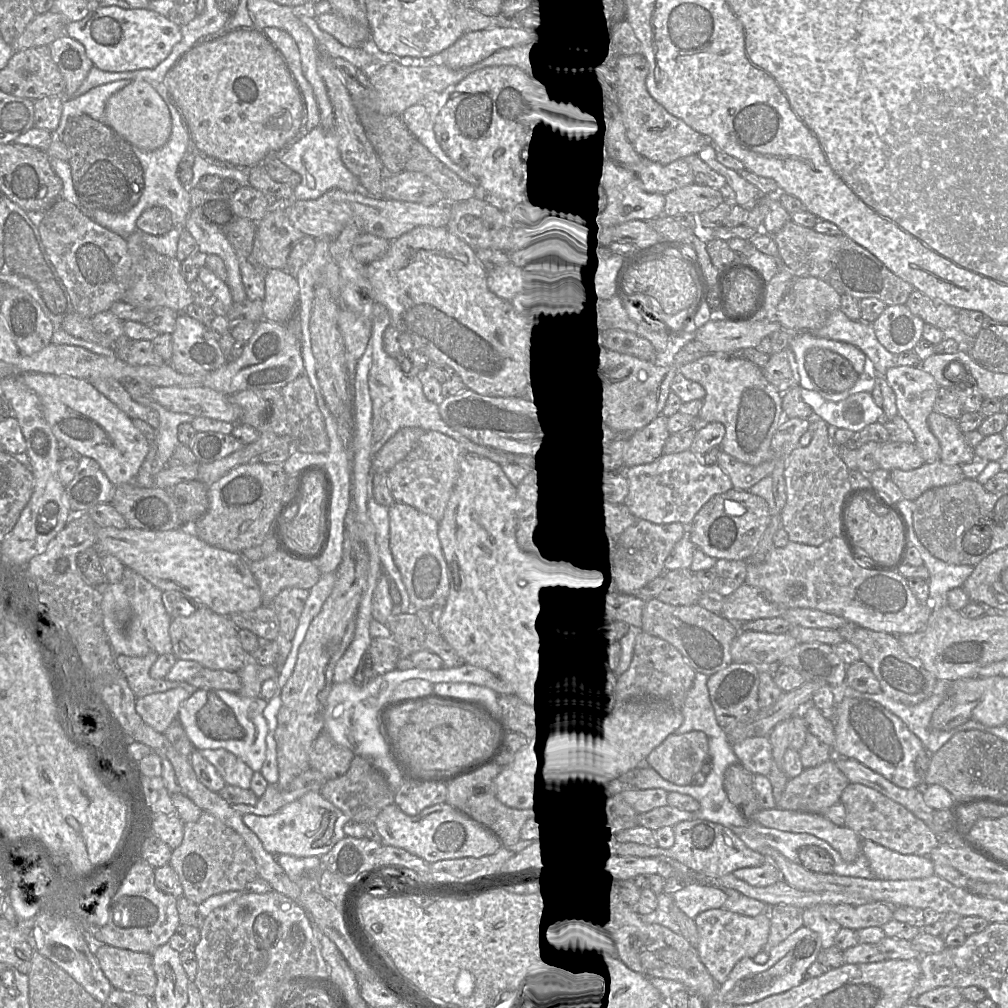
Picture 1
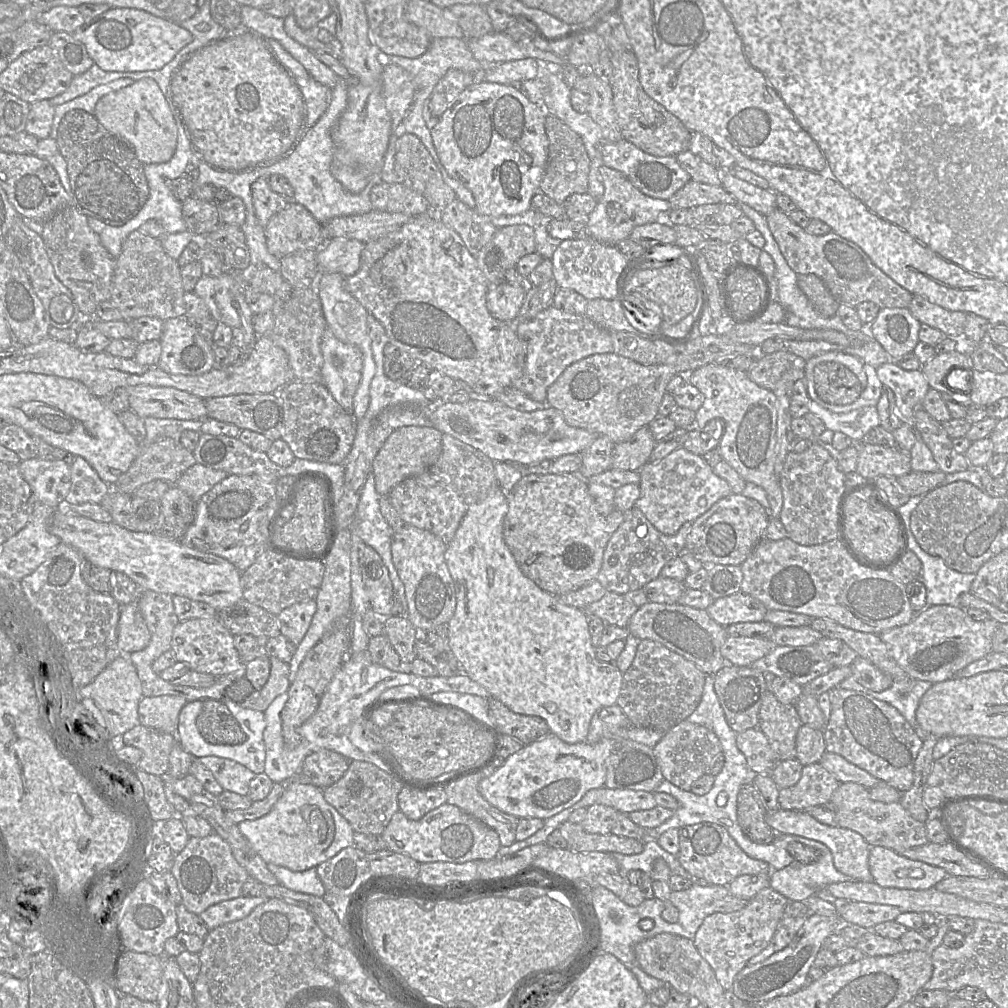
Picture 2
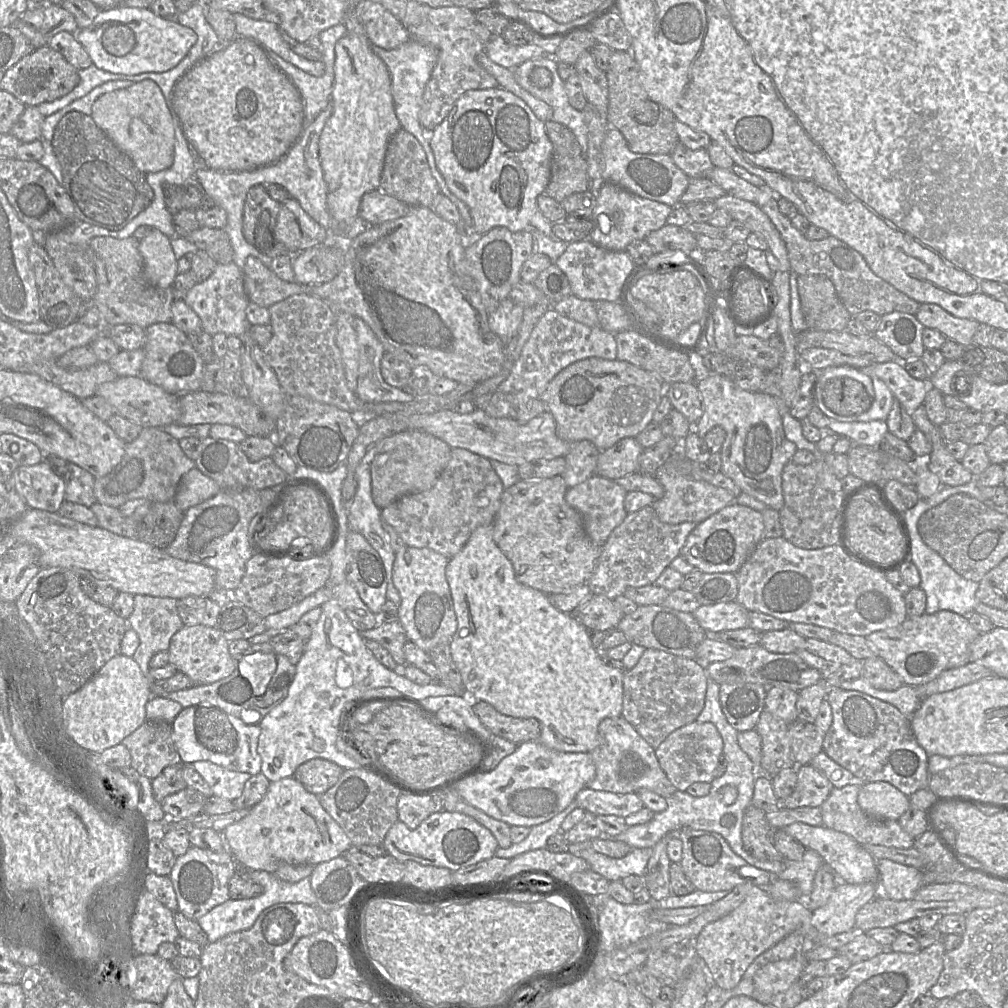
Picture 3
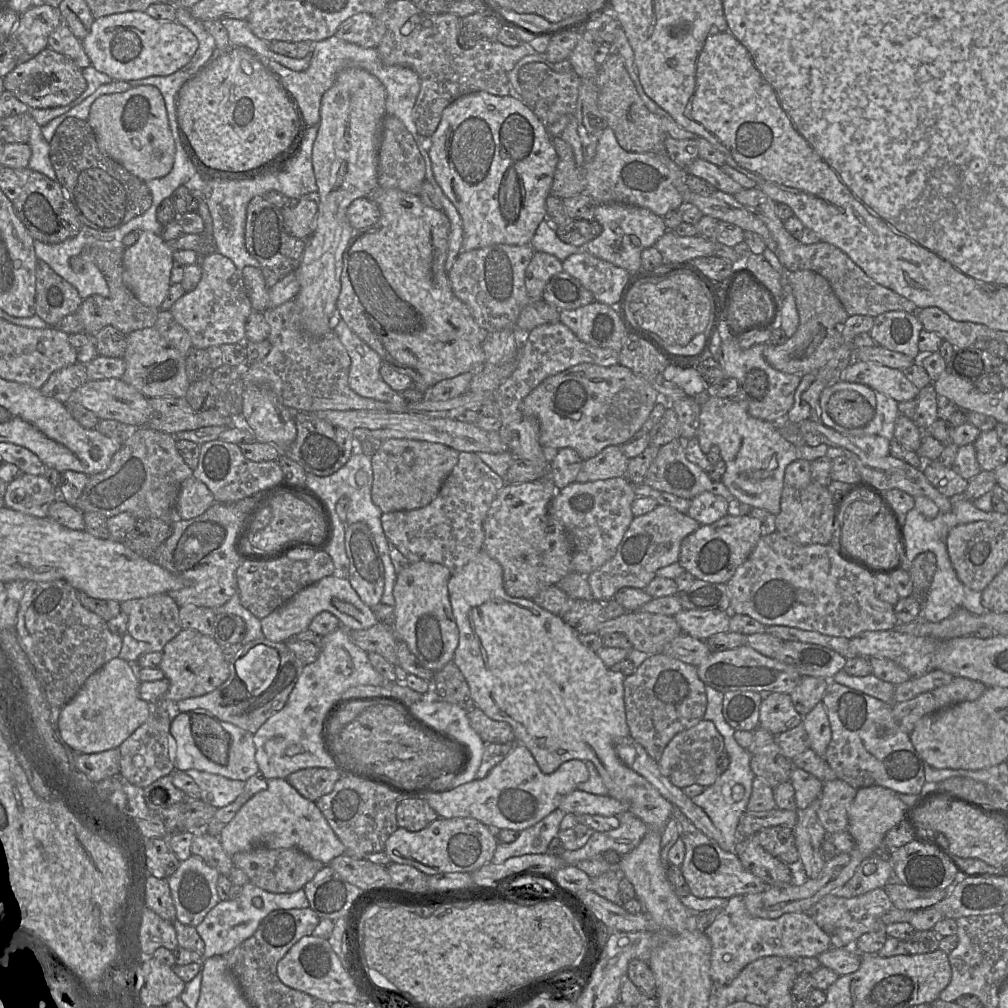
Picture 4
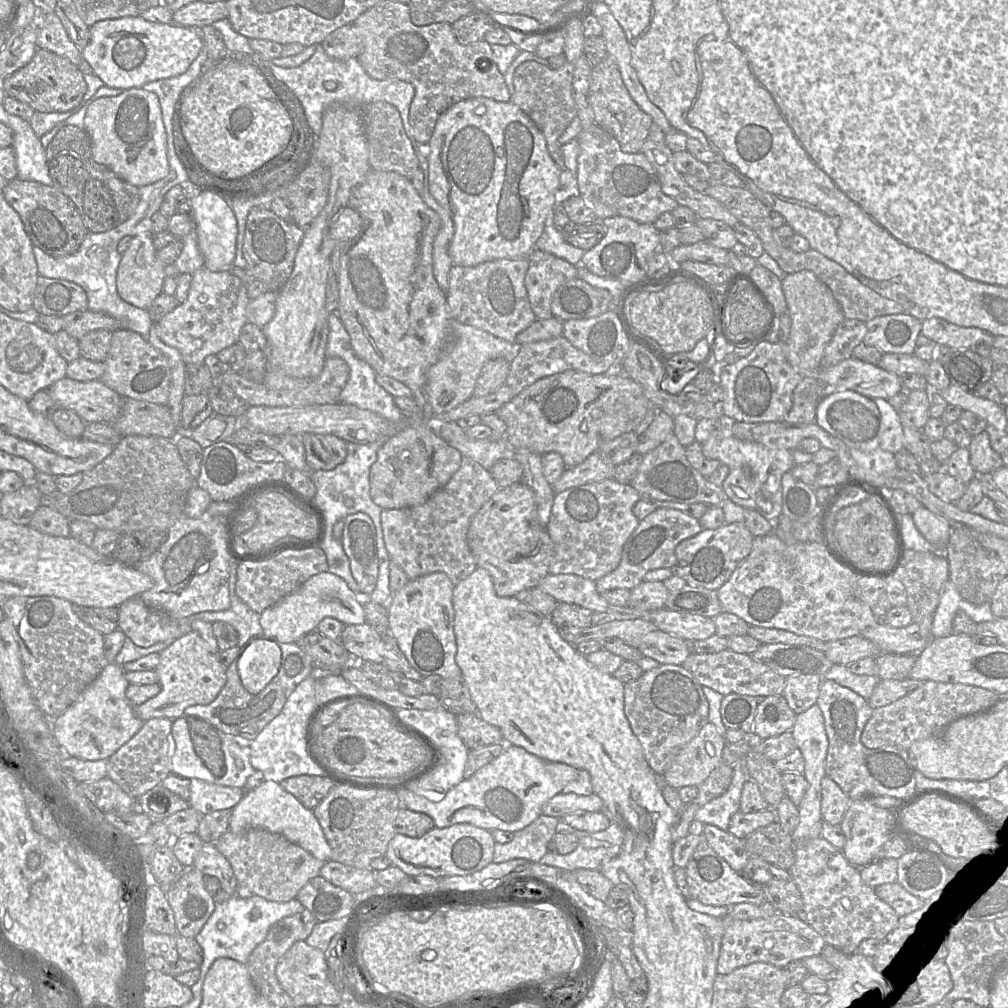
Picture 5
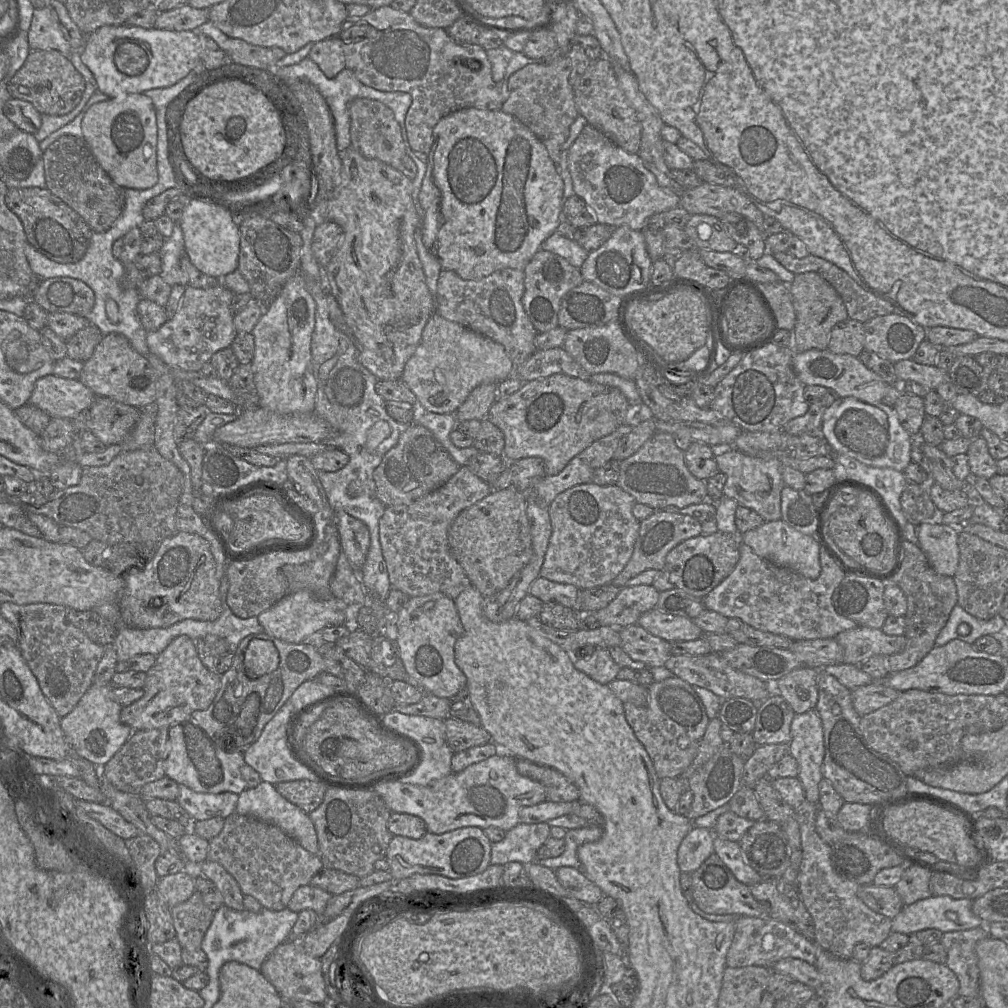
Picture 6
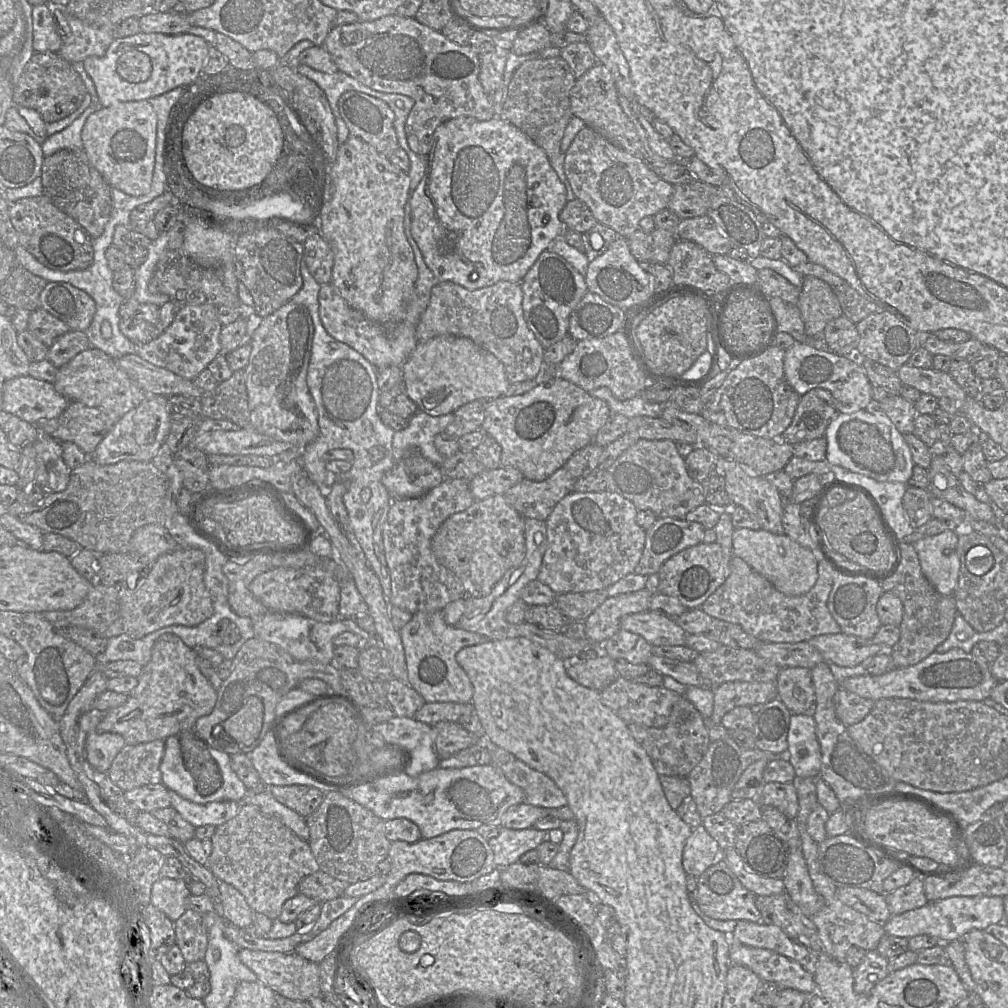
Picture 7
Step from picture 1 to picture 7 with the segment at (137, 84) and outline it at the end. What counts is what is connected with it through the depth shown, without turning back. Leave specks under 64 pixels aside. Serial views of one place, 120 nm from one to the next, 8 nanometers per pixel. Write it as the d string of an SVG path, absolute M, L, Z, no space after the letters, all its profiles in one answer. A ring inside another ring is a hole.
M148 100L112 103L87 118L82 129L83 149L112 188L130 196L149 193L155 167L157 122Z

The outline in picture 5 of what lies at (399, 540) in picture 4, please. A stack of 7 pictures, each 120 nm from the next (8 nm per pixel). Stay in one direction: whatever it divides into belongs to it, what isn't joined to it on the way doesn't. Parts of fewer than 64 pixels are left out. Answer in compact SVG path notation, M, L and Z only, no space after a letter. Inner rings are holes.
M462 456L461 466L449 482L425 503L382 511L381 525L390 561L401 567L409 580L443 572L453 586L458 585L477 568L467 543L471 519L499 489L487 469Z

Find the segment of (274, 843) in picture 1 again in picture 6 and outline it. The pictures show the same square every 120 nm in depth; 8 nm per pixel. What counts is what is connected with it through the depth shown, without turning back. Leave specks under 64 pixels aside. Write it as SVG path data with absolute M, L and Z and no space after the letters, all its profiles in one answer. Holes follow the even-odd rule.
M261 782L256 788L246 789L239 794L236 813L250 816L280 828L311 854L318 855L319 846L315 827L309 815L281 796L275 785Z

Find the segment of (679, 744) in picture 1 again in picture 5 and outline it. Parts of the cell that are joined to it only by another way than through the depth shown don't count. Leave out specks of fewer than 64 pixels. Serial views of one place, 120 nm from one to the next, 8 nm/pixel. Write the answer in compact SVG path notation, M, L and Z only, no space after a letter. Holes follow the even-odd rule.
M706 723L698 735L684 745L674 757L662 779L680 789L698 787L721 764L726 741L712 723Z

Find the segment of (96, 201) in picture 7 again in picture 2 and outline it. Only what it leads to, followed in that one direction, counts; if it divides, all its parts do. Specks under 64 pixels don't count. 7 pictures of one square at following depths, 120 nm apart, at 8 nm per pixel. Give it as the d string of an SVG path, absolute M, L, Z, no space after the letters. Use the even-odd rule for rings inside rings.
M73 110L63 117L55 141L59 153L67 164L72 206L75 209L87 217L96 218L113 227L125 225L140 212L149 198L149 186L144 173L144 164L127 142L109 132L94 115L84 110Z

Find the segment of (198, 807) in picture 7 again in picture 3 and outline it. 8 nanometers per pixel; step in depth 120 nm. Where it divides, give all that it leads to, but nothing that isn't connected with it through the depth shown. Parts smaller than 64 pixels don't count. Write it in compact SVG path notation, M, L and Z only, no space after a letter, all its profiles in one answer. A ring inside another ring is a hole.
M197 761L184 766L194 768L210 786L214 796L230 801L242 795L247 780L252 776L227 770L208 761Z

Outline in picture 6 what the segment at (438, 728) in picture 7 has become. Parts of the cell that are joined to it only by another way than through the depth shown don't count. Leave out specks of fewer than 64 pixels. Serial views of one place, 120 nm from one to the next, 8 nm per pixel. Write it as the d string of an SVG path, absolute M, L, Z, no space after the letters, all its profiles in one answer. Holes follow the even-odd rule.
M454 717L444 720L446 742L454 753L491 742L491 735L482 727Z

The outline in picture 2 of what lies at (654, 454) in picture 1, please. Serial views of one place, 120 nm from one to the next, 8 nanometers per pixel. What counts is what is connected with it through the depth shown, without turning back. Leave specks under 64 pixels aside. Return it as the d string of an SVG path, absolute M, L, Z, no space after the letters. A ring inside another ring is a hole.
M642 427L628 439L615 444L612 451L612 469L639 471L650 461L657 442L649 427Z

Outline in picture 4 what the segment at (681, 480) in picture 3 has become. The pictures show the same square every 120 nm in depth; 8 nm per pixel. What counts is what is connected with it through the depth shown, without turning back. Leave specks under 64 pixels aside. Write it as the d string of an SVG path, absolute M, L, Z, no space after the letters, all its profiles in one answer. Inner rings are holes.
M705 491L691 499L687 515L700 526L712 524L729 512L729 502L720 495Z

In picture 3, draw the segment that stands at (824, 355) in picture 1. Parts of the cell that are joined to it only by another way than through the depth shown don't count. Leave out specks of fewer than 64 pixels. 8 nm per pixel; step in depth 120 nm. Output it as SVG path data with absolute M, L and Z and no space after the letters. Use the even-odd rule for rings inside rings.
M850 377L829 379L823 390L823 403L839 415L860 414L870 409L872 397L862 384Z

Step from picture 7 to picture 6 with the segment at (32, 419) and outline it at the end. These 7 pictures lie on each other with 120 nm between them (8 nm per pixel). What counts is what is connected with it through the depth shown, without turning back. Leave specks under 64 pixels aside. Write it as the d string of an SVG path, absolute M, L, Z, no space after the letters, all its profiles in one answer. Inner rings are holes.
M49 374L35 382L29 403L48 413L51 418L72 419L88 408L95 396L79 379Z

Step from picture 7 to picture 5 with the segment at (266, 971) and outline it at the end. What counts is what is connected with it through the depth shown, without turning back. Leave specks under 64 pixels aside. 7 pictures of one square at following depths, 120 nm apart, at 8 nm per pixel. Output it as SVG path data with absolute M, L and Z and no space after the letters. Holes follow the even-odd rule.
M306 941L295 942L281 957L276 966L276 975L283 989L299 1007L316 1007L320 1004L337 1006L342 1001L340 992L329 979L324 951L308 945Z

